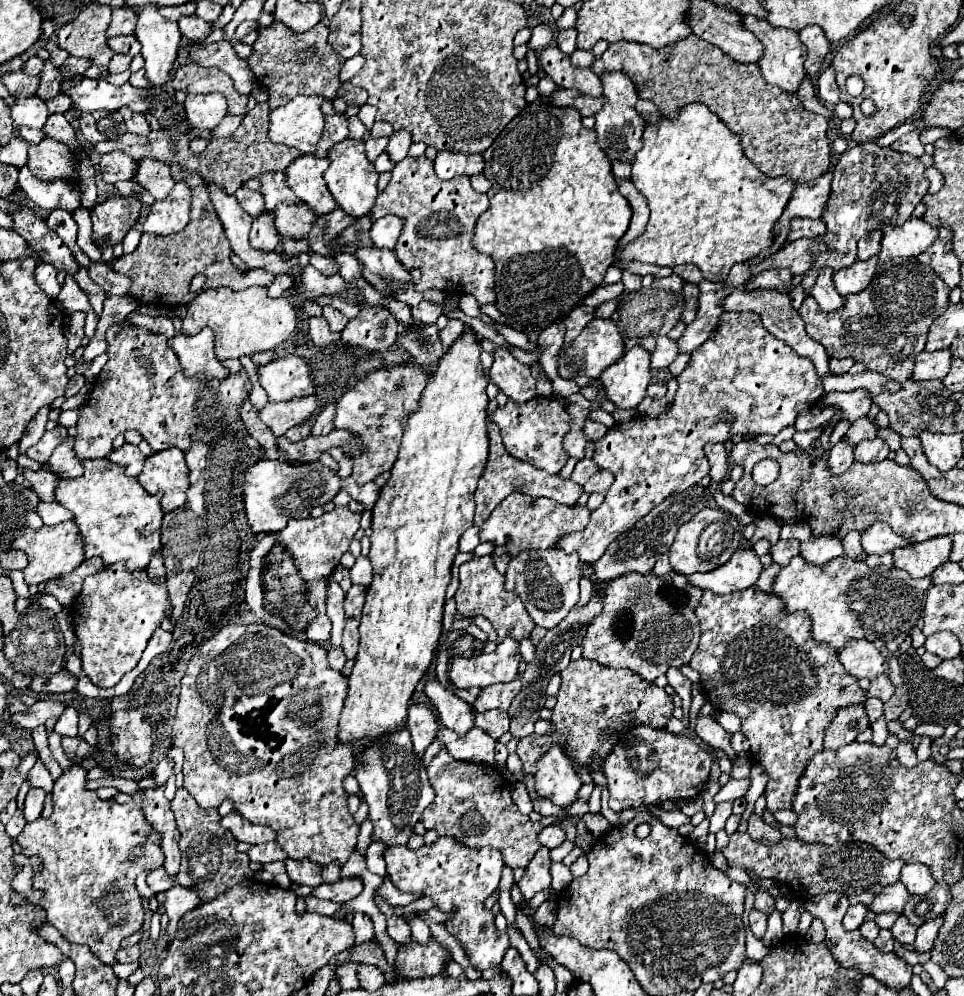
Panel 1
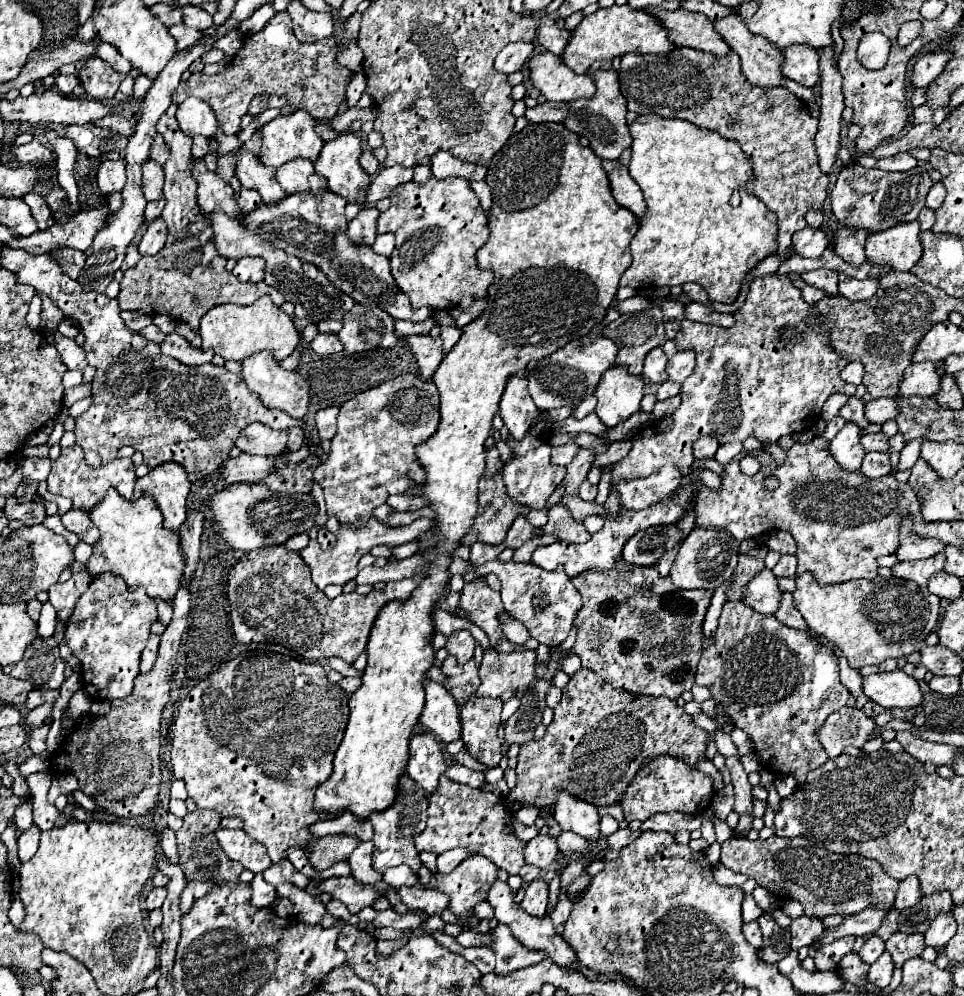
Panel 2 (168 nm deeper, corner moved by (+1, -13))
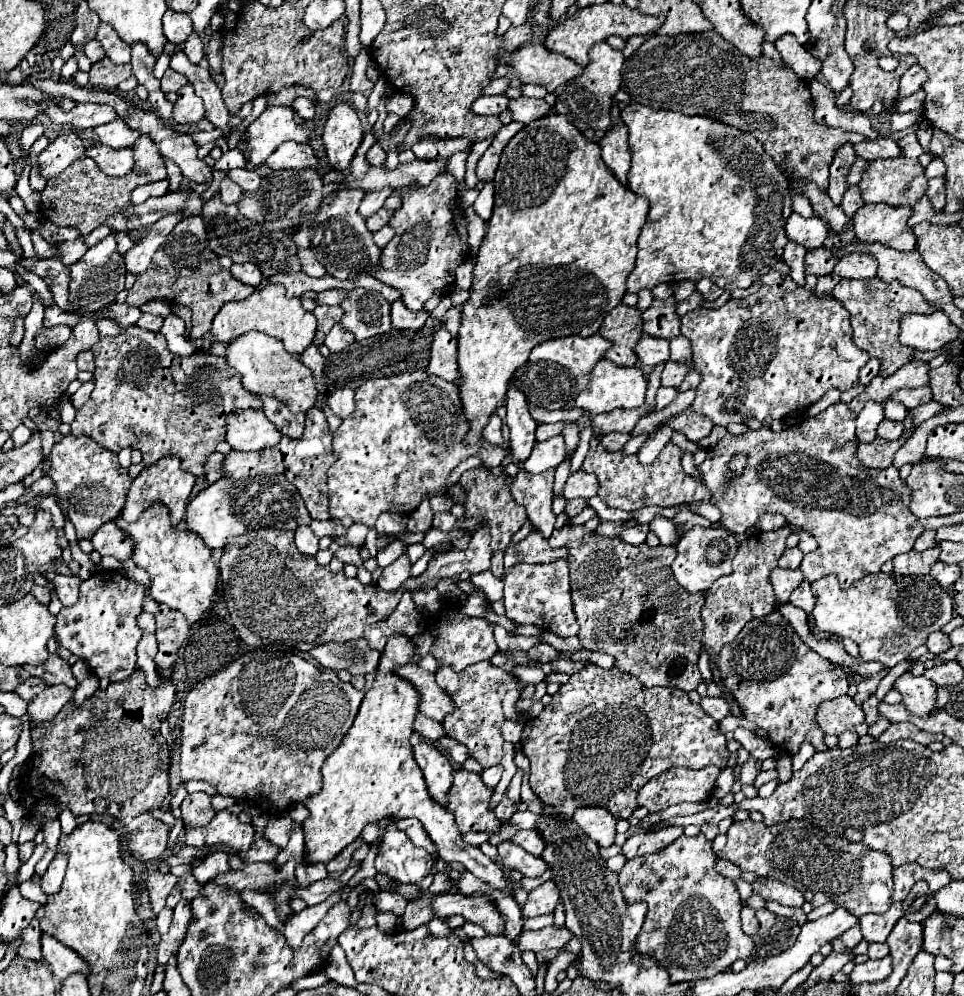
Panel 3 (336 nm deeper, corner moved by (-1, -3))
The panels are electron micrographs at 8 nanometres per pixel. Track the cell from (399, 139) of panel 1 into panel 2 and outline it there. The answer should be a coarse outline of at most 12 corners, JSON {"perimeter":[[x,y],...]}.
{"perimeter":[[384,167],[368,187],[366,207],[412,179],[410,167]]}

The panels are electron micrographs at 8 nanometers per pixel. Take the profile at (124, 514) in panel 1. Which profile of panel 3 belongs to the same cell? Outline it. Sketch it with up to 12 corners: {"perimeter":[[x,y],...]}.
{"perimeter":[[162,503],[130,533],[150,597],[190,623],[216,605],[220,571],[202,537]]}

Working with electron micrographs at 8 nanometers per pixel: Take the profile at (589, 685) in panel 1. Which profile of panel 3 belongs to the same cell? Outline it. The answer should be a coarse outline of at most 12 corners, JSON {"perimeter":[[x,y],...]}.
{"perimeter":[[598,665],[524,723],[530,785],[630,819],[672,767],[724,769],[686,691]]}

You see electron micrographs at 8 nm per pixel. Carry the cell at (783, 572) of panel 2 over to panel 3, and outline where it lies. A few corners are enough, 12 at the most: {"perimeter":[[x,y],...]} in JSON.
{"perimeter":[[798,547],[786,549],[778,565],[798,569],[804,553]]}

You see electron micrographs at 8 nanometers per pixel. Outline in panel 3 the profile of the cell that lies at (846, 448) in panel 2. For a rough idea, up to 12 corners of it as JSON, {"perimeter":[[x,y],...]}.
{"perimeter":[[868,401],[856,417],[860,443],[876,439],[884,405]]}

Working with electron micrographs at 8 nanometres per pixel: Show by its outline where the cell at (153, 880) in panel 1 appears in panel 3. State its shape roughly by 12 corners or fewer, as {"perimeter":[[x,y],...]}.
{"perimeter":[[152,873],[144,879],[152,911],[158,915],[176,877]]}

